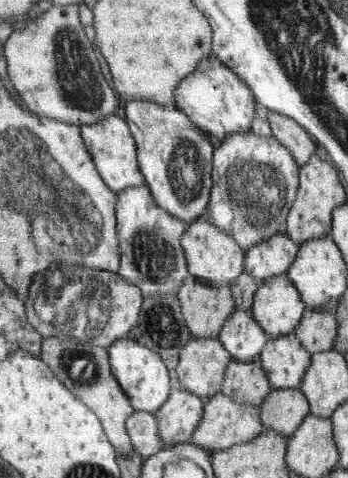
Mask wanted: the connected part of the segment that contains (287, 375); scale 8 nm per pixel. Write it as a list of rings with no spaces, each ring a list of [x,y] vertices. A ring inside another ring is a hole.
[[[295,332],[270,338],[260,357],[274,389],[300,388],[312,360],[313,353],[304,347]]]

